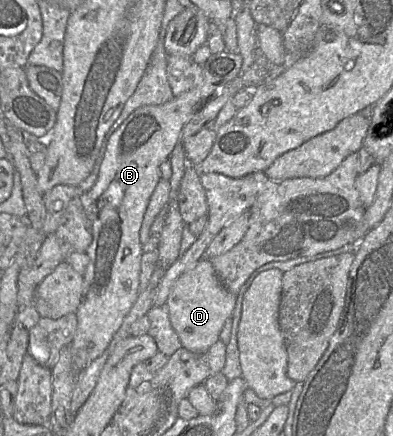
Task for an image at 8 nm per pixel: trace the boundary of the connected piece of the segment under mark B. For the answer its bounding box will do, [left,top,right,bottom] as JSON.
[70,51,243,372]

